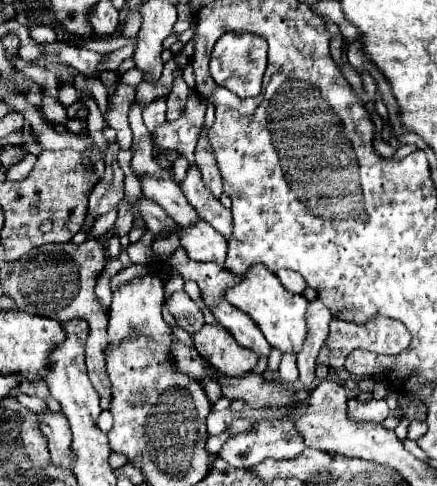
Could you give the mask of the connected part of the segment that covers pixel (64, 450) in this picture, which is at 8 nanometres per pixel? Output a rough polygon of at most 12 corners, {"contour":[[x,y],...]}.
{"contour":[[63,414],[39,416],[53,464],[71,470],[71,430]]}

